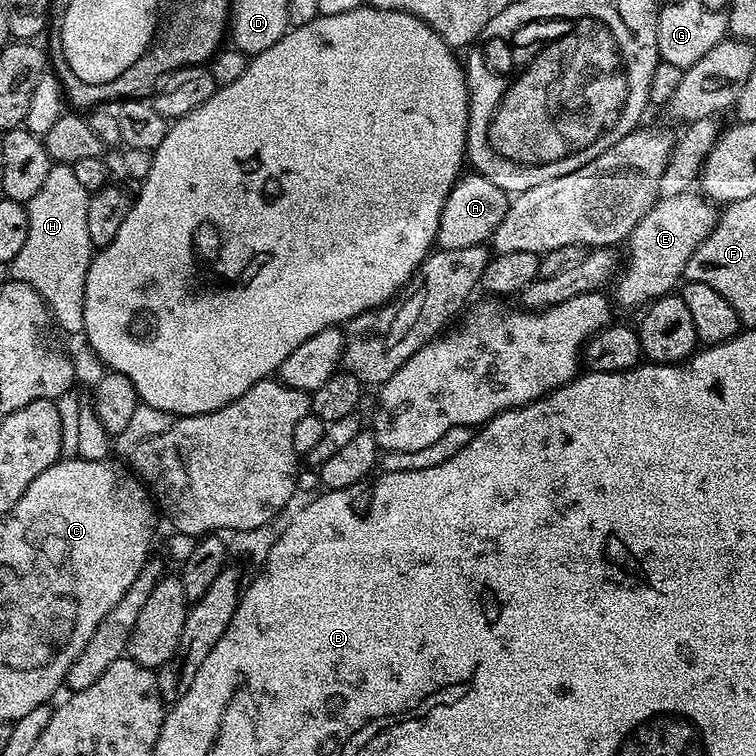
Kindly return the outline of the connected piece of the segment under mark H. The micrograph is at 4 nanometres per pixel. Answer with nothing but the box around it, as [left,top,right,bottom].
[10,163,94,334]

